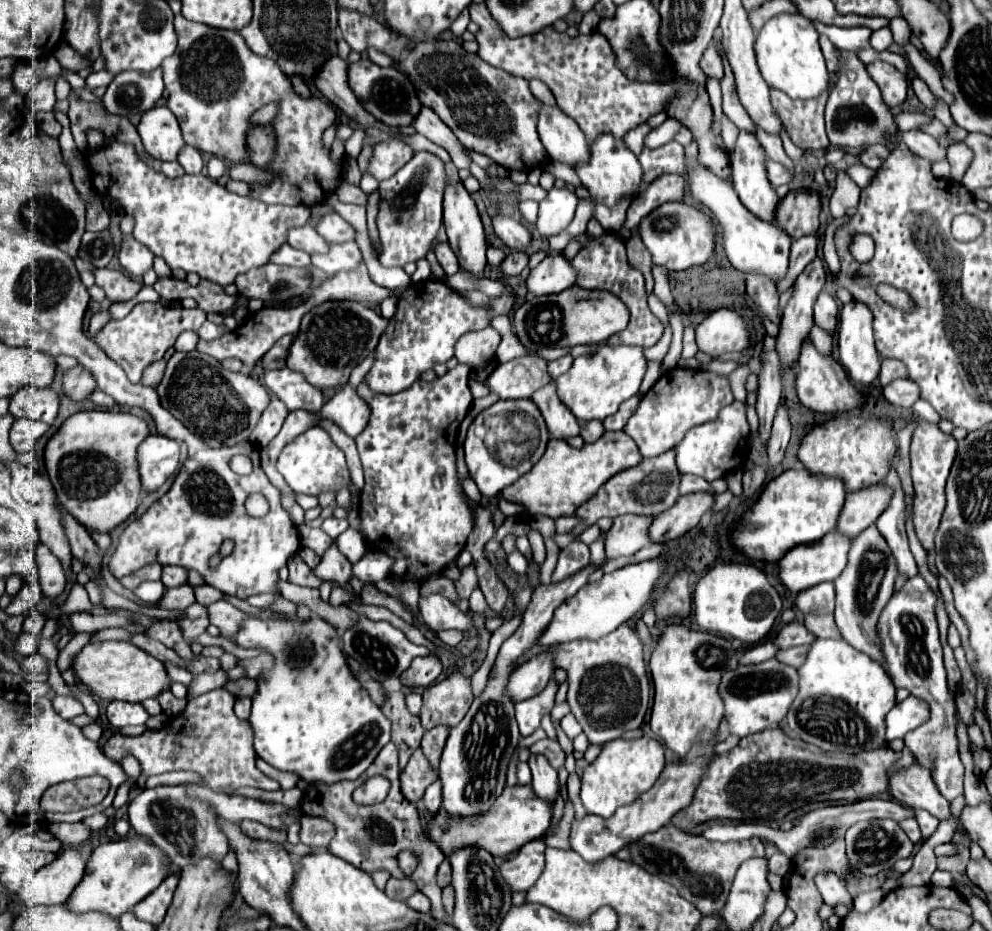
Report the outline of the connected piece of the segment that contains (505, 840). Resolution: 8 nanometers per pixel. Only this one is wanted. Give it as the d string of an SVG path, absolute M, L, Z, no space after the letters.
M515 785L515 787L505 787L493 811L481 815L481 819L461 819L461 823L453 823L453 827L449 827L449 819L445 819L445 811L439 811L427 823L427 827L429 827L429 839L433 839L445 851L445 855L449 853L449 847L453 847L453 843L481 843L481 847L485 847L491 855L505 857L517 851L521 845L543 837L551 827L551 817L553 817L551 801L537 797L531 785Z

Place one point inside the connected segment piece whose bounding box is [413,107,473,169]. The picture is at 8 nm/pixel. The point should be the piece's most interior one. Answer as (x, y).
(428, 124)

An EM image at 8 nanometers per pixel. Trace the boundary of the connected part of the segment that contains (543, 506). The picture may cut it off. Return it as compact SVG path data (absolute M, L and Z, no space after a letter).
M605 431L601 439L585 443L581 449L575 449L559 439L551 439L545 455L533 465L533 471L529 471L529 475L521 475L521 479L505 487L501 495L511 503L525 505L527 515L547 515L557 519L561 515L573 515L573 511L591 499L607 479L623 469L635 467L641 461L643 455L625 431Z

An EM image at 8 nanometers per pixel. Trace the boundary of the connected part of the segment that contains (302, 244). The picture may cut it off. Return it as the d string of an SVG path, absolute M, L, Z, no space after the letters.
M307 223L303 227L293 227L287 233L287 243L295 249L313 253L313 251L327 251L327 241L321 239L321 235L317 235L317 231L313 231L313 227Z

